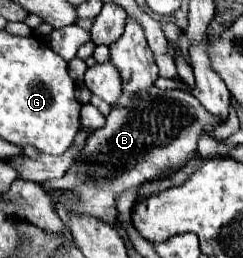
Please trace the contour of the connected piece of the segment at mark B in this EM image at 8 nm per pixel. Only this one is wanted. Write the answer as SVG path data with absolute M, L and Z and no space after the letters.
M151 87L143 93L137 93L131 99L131 105L125 109L111 109L107 115L105 127L97 129L89 139L83 149L83 153L75 159L71 169L55 181L45 181L43 189L71 189L79 195L81 203L75 205L81 213L87 213L91 217L99 217L105 223L115 223L117 221L117 211L115 211L115 197L123 193L125 189L139 187L145 181L157 179L163 171L167 171L169 165L179 165L189 157L189 153L197 151L197 139L203 129L215 129L219 127L219 121L211 117L203 105L187 91L181 89L171 89L171 91L161 91L157 87Z

